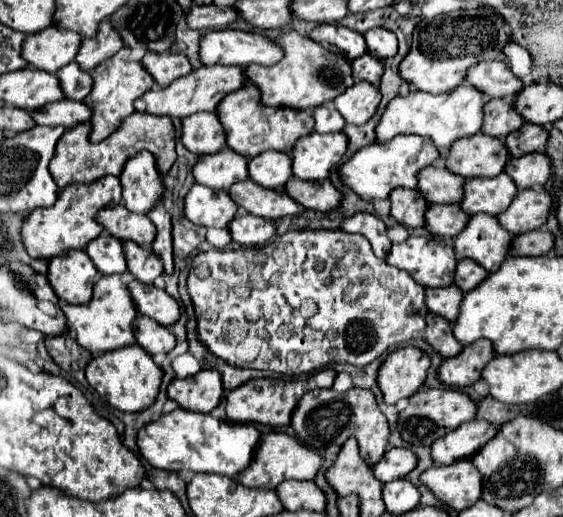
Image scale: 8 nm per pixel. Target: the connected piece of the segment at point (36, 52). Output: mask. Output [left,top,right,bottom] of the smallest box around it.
[23,25,81,73]

